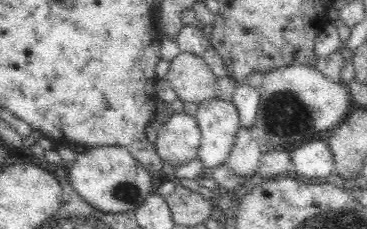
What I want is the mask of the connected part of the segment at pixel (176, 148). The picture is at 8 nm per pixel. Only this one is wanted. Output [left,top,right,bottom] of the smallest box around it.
[154,113,201,167]

